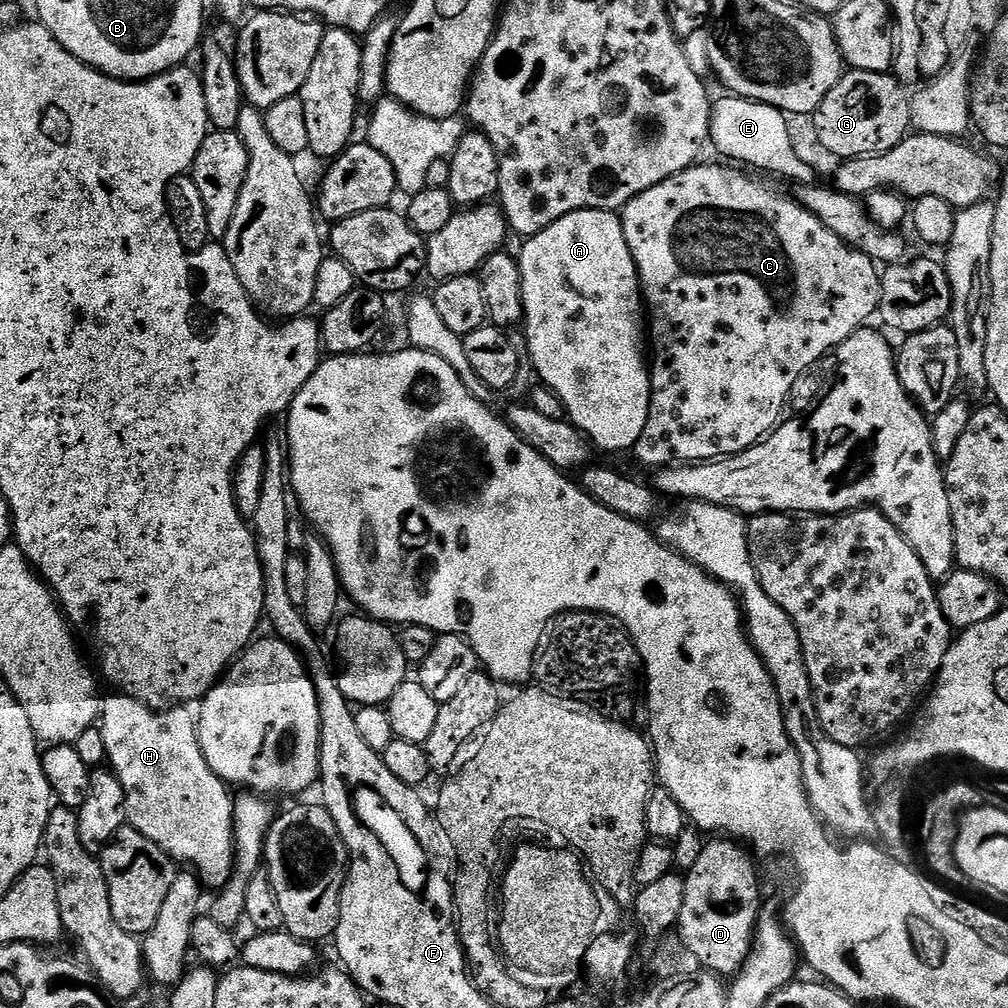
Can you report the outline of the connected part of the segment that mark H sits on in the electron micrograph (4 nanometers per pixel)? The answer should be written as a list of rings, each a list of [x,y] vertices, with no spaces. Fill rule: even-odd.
[[[112,695],[116,696],[103,697],[98,724],[102,742],[106,742],[107,767],[122,782],[122,790],[126,794],[127,823],[150,838],[150,842],[157,844],[166,855],[191,869],[205,889],[223,888],[232,876],[236,842],[232,829],[234,796],[228,793],[231,792],[229,785],[210,770],[210,762],[206,762],[202,754],[197,713],[193,709],[191,712],[188,706],[157,710],[135,696]]]

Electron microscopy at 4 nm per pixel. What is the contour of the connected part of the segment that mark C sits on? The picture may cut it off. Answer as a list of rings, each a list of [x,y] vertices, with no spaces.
[[[697,163],[695,166],[682,170],[678,174],[674,174],[670,178],[666,178],[666,182],[662,182],[658,186],[650,186],[650,190],[642,190],[642,194],[638,194],[628,204],[625,204],[619,213],[620,221],[624,227],[626,234],[626,242],[632,251],[632,257],[636,263],[636,269],[640,272],[640,287],[642,289],[642,299],[646,305],[647,315],[650,317],[650,371],[652,373],[652,401],[650,402],[650,414],[646,418],[646,430],[642,430],[642,438],[638,438],[634,449],[634,455],[651,470],[659,470],[669,466],[679,465],[681,462],[711,462],[719,460],[725,456],[737,456],[739,452],[745,452],[748,448],[761,443],[775,429],[776,425],[781,423],[782,417],[786,412],[786,405],[789,403],[792,387],[794,382],[798,382],[798,378],[810,366],[814,366],[817,360],[821,360],[823,356],[828,355],[833,348],[837,348],[842,342],[846,342],[846,338],[850,338],[850,334],[854,334],[859,328],[865,327],[869,323],[871,316],[877,315],[880,306],[880,278],[881,269],[878,267],[877,261],[871,260],[866,254],[862,254],[856,248],[851,248],[842,238],[838,238],[838,234],[834,234],[834,230],[826,230],[826,226],[822,226],[822,222],[818,222],[818,218],[814,214],[810,214],[810,210],[806,210],[791,195],[783,196],[780,192],[775,192],[772,188],[767,188],[764,184],[759,184],[752,176],[747,176],[736,166],[728,166],[723,168],[720,164],[704,164]]]

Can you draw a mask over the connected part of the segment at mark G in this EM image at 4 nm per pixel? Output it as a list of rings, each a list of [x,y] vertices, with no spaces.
[[[845,71],[840,81],[822,98],[817,106],[814,117],[818,138],[831,153],[840,156],[841,161],[853,160],[859,156],[877,156],[890,151],[898,142],[909,135],[912,128],[912,102],[909,93],[904,93],[905,85],[888,72],[857,72]]]

